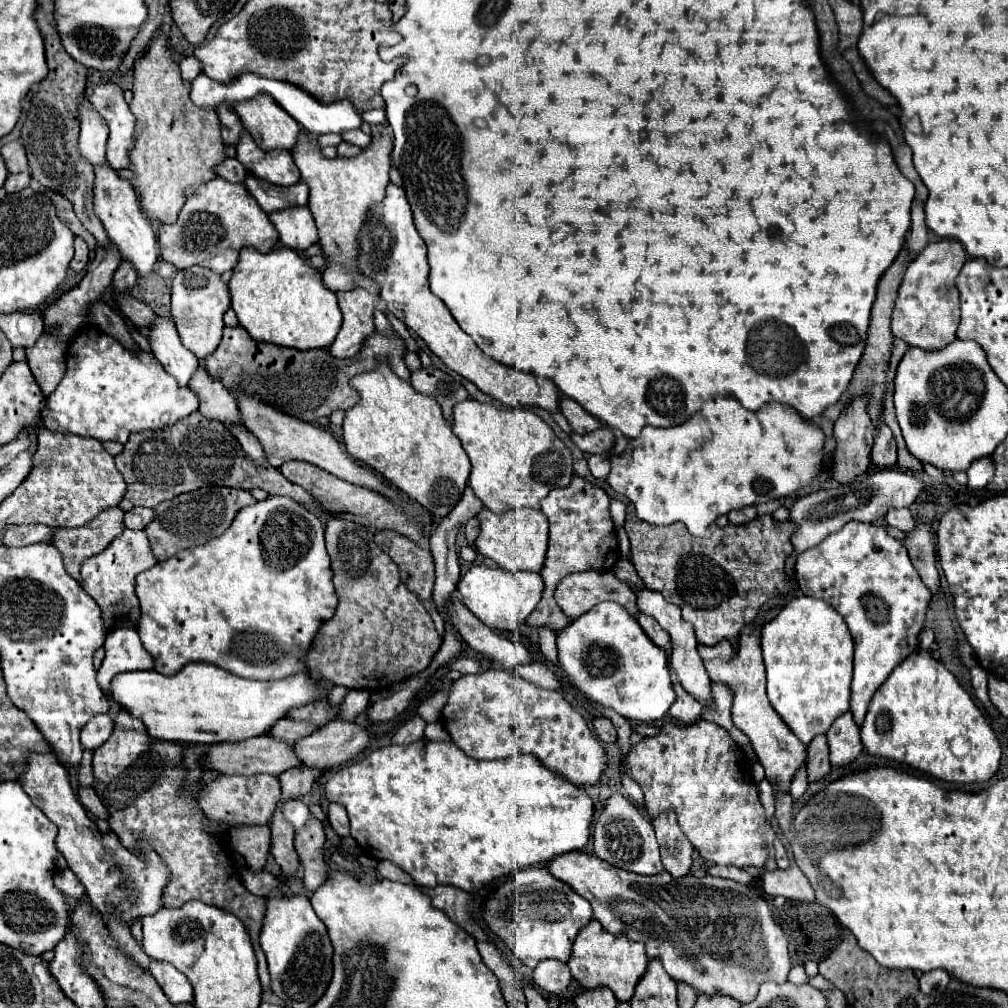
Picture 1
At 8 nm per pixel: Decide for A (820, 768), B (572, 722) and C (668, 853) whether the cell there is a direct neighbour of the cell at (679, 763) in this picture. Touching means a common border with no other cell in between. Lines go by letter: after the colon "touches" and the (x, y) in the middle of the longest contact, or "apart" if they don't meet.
A: apart
B: apart
C: touches (678, 826)

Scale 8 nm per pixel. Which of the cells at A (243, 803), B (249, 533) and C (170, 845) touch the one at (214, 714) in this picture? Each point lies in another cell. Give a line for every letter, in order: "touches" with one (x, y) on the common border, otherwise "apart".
A: apart
B: touches (228, 672)
C: touches (146, 728)

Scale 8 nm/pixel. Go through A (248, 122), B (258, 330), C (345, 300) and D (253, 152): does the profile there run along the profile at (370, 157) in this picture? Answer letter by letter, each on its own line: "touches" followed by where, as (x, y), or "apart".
A: touches (296, 141)
B: touches (325, 284)
C: touches (345, 289)
D: touches (296, 165)

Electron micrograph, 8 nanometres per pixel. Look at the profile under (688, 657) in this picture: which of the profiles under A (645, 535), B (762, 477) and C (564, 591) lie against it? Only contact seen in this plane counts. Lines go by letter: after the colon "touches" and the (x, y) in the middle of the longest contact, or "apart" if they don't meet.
A: touches (665, 599)
B: apart
C: touches (628, 586)

